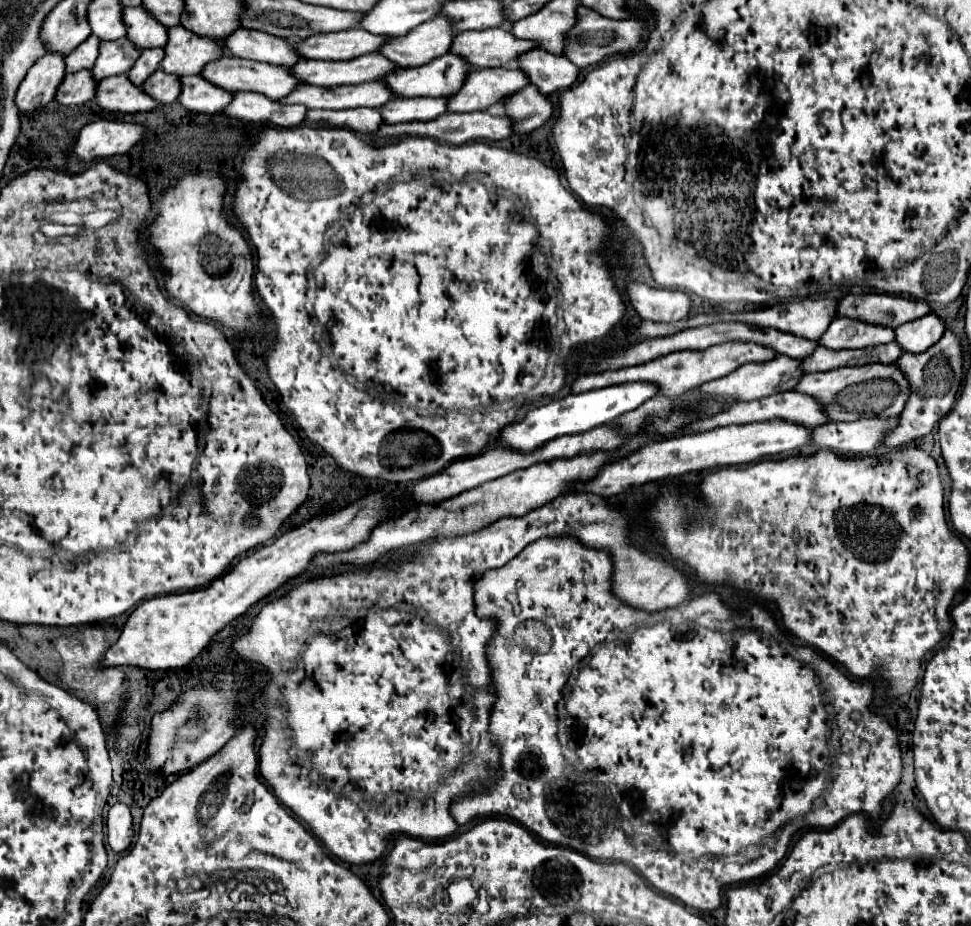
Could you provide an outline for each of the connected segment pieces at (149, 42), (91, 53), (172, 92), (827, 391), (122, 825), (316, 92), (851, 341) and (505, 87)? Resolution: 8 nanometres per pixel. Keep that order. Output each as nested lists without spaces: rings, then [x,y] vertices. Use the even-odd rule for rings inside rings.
[[[125,7],[121,19],[125,19],[127,39],[135,43],[135,47],[165,47],[167,29],[157,23],[143,7]]]
[[[89,37],[85,39],[75,51],[71,51],[67,57],[65,57],[65,69],[67,73],[75,73],[75,71],[81,71],[81,69],[91,69],[97,55],[99,55],[99,39],[97,37]]]
[[[157,69],[153,75],[149,75],[149,79],[145,79],[145,83],[141,85],[141,89],[155,99],[157,103],[173,103],[177,101],[179,93],[181,93],[181,83],[177,75],[169,75],[163,73],[161,69]]]
[[[861,365],[861,367],[841,367],[835,371],[825,373],[807,373],[799,379],[799,383],[793,387],[793,391],[811,395],[821,403],[823,411],[827,413],[829,421],[857,421],[861,417],[865,419],[885,419],[895,417],[903,411],[903,405],[909,397],[909,383],[901,375],[901,371],[893,365]]]
[[[115,803],[107,815],[107,843],[115,853],[125,851],[133,839],[131,813],[125,803]]]
[[[357,83],[339,87],[317,87],[317,85],[297,85],[293,93],[279,103],[285,105],[305,105],[307,109],[355,109],[355,107],[381,107],[389,99],[395,99],[389,89],[379,83]]]
[[[833,319],[829,329],[817,339],[817,345],[827,349],[865,349],[883,345],[895,339],[893,329],[857,323],[853,319]]]
[[[477,69],[469,71],[465,83],[457,93],[447,97],[449,113],[485,111],[487,107],[503,101],[507,95],[523,89],[529,79],[519,69]]]

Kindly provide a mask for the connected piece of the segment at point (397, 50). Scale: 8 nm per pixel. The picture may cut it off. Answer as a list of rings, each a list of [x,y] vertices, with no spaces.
[[[437,15],[437,19],[421,23],[421,27],[415,27],[409,35],[389,37],[377,53],[387,57],[397,67],[417,67],[449,53],[453,37],[455,31],[449,19]]]

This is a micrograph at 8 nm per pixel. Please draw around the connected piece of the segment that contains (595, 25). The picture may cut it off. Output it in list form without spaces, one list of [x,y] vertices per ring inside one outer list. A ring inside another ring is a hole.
[[[577,7],[577,23],[573,25],[573,31],[569,31],[569,35],[565,35],[565,51],[563,55],[573,61],[579,69],[583,67],[591,67],[601,63],[605,57],[615,55],[615,53],[627,53],[633,51],[639,41],[641,41],[641,33],[643,33],[645,25],[637,19],[625,19],[625,21],[615,21],[615,19],[607,19],[599,13],[595,13],[593,9],[587,7]]]

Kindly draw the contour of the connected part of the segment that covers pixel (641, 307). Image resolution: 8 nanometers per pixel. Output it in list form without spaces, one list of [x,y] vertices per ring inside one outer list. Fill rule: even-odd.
[[[627,283],[625,285],[631,305],[635,307],[641,319],[675,323],[689,315],[691,301],[683,291],[649,287],[645,283]]]

